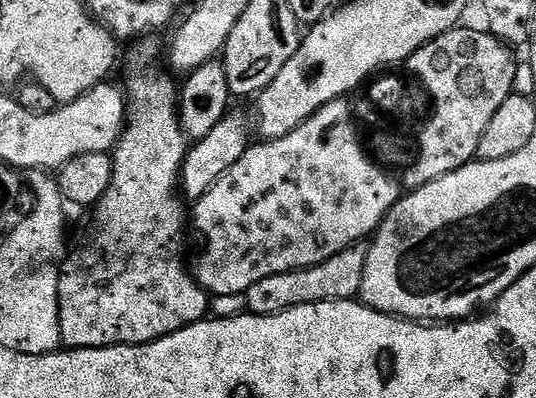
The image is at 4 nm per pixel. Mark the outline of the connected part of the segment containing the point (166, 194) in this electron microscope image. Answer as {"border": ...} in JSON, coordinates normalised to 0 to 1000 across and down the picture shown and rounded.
{"border":[[[265,106],[256,113],[257,123],[244,146],[243,193],[231,209],[231,231],[239,244],[239,299],[229,319],[228,342],[209,374],[209,457],[187,497],[175,533],[175,595],[155,618],[147,633],[138,633],[131,646],[125,641],[114,656],[108,696],[108,766],[112,769],[112,839],[116,862],[125,877],[142,874],[207,874],[218,864],[280,864],[287,854],[297,854],[308,844],[317,844],[325,834],[343,829],[351,819],[369,814],[388,794],[388,739],[375,724],[356,693],[353,681],[340,676],[340,653],[332,646],[332,633],[325,626],[325,611],[332,603],[332,590],[345,573],[351,573],[351,523],[336,490],[336,445],[340,440],[340,410],[351,379],[351,347],[340,332],[340,304],[332,299],[332,244],[336,239],[328,211],[323,211],[302,181],[287,173],[287,148],[295,141],[295,121],[287,111]]]}

